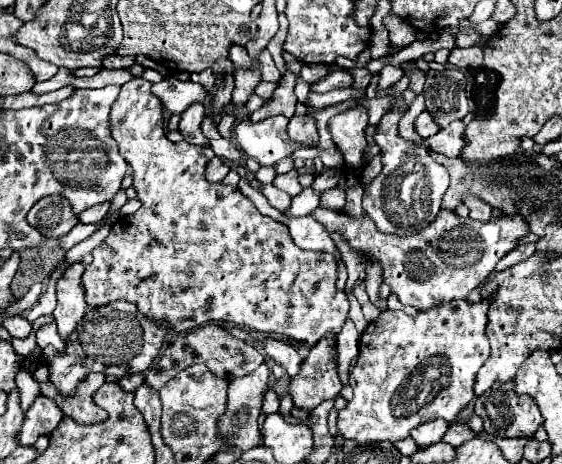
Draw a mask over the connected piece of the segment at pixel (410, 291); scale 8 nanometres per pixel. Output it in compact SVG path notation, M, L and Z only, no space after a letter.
M319 206L311 216L319 220L327 232L339 232L347 240L351 252L377 260L383 266L383 278L391 292L397 294L403 304L409 304L419 312L467 298L469 292L495 270L495 264L515 248L517 240L529 232L525 220L519 220L519 216L501 216L479 222L469 216L461 218L449 208L441 208L425 230L411 236L381 234L367 214L353 218L345 212Z

